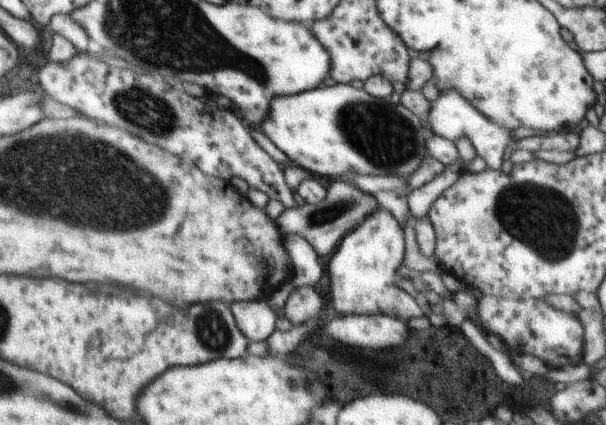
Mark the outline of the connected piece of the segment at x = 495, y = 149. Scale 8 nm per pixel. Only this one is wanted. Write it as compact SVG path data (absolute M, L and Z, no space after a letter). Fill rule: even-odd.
M455 89L439 92L439 96L431 104L430 112L424 119L428 119L432 125L433 132L441 137L446 137L452 142L462 136L468 136L472 141L476 154L486 162L488 169L500 170L504 149L510 144L511 129L494 124L488 117L485 117L473 104L470 104Z

